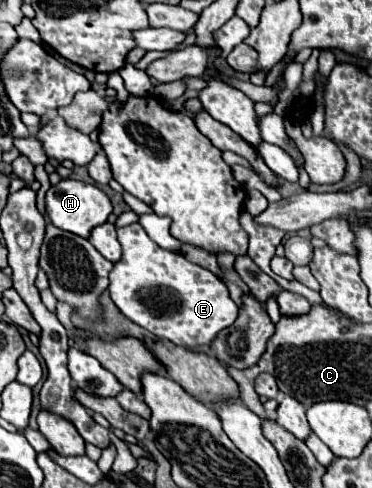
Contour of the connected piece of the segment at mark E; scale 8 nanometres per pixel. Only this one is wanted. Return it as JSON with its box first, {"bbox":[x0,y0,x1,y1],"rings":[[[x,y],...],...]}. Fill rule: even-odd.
{"bbox":[109,223,237,349],"rings":[[[131,223],[127,227],[117,229],[119,243],[123,247],[121,259],[113,265],[113,271],[109,275],[109,293],[113,303],[119,307],[119,311],[137,323],[139,327],[147,329],[159,339],[167,339],[175,345],[183,345],[187,349],[211,345],[211,341],[217,337],[219,331],[229,327],[237,319],[237,303],[229,295],[229,287],[211,271],[187,261],[181,253],[161,249],[157,243],[153,243],[145,229],[139,223]]]}

